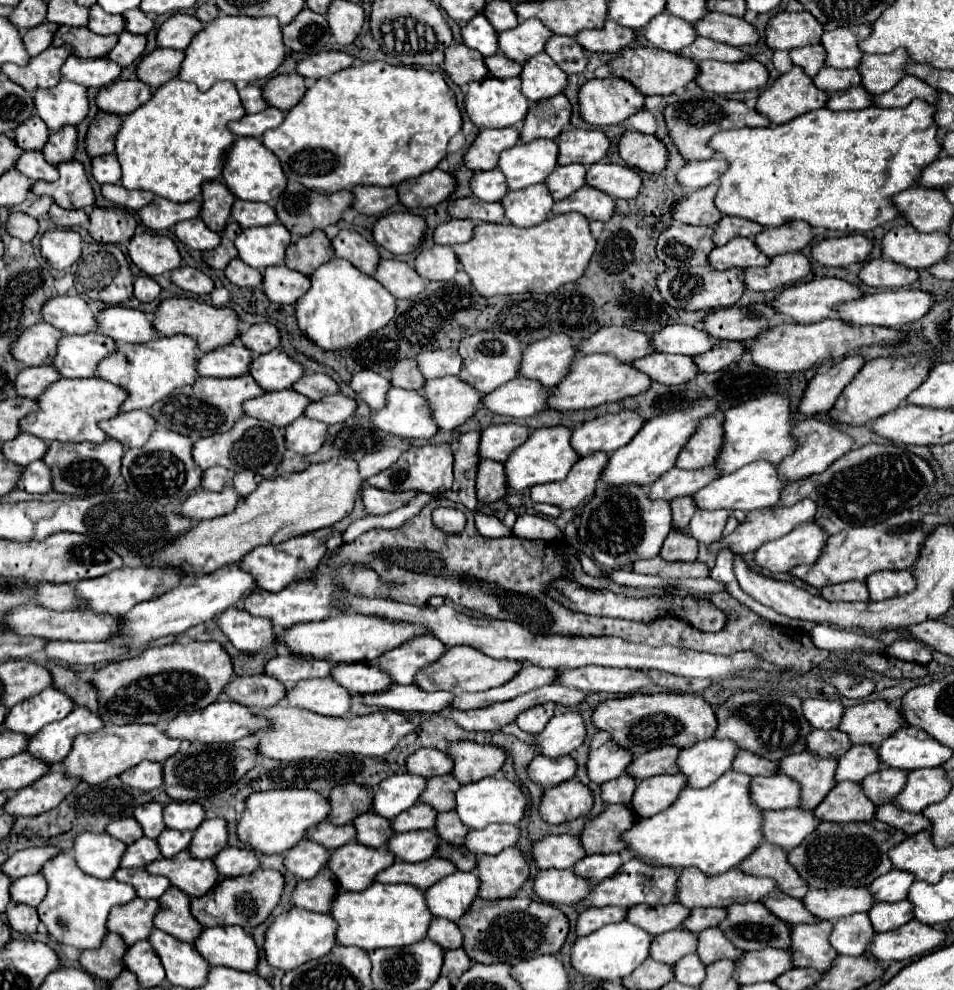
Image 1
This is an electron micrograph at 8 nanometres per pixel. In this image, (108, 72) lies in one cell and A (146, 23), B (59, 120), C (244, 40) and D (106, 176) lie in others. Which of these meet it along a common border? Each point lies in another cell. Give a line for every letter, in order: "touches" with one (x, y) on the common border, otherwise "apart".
A: apart
B: touches (75, 82)
C: apart
D: apart

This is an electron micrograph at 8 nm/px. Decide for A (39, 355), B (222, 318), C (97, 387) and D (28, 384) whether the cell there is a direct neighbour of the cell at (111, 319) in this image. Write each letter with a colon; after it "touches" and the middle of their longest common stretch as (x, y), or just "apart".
A: apart
B: touches (155, 327)
C: apart
D: apart

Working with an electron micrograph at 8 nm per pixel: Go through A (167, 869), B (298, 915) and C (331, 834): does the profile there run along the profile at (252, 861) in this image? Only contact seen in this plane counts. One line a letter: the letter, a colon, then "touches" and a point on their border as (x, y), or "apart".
A: touches (216, 868)
B: apart
C: apart

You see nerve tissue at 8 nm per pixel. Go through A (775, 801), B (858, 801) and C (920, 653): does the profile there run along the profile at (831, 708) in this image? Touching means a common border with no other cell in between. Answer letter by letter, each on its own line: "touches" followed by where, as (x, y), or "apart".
A: apart
B: apart
C: apart

